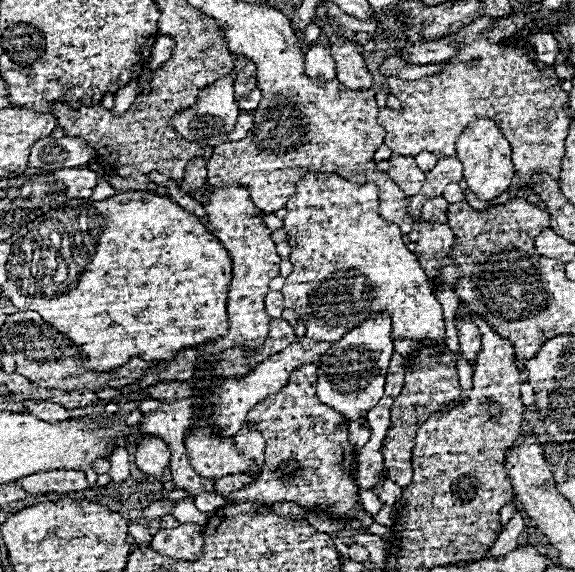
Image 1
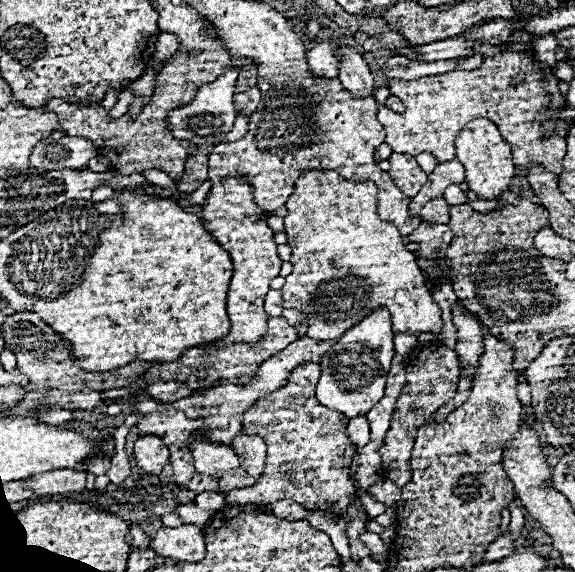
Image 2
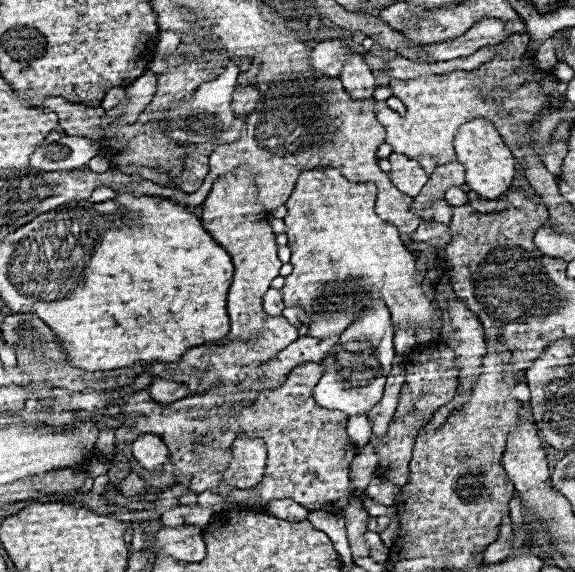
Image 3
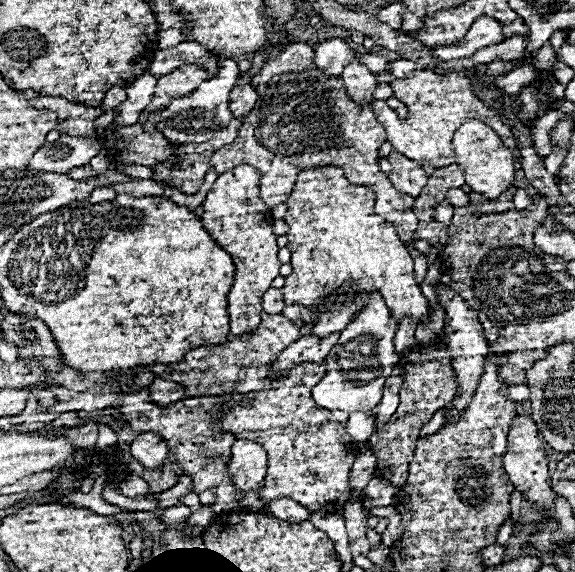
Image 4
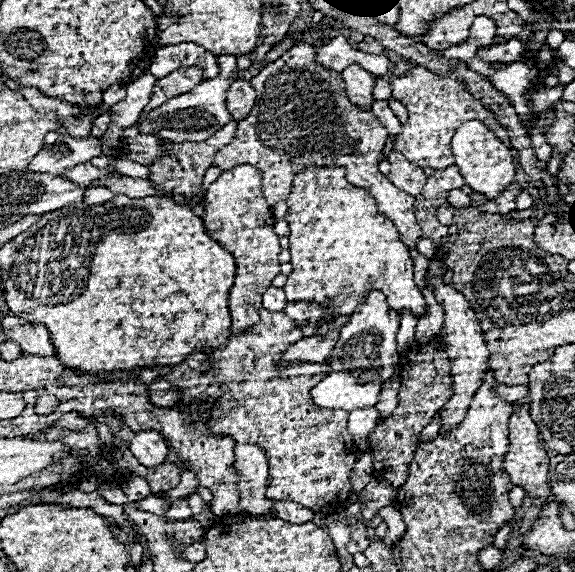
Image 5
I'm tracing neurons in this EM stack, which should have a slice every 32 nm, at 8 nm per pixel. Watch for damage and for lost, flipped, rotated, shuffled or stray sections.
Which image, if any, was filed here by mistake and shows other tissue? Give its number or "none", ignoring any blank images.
none

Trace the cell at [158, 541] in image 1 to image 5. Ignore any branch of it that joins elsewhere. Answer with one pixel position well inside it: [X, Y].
[196, 552]

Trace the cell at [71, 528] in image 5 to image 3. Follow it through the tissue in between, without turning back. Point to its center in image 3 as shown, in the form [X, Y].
[76, 559]

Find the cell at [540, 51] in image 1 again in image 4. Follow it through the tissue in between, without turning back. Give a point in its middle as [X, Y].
[547, 56]

